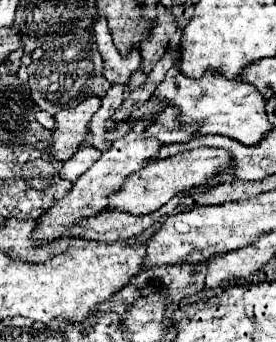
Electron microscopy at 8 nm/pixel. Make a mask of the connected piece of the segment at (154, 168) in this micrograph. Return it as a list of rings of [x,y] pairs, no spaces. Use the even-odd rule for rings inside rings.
[[[209,147],[183,151],[183,153],[177,153],[175,157],[153,161],[141,171],[137,171],[137,175],[129,177],[129,183],[125,183],[123,191],[111,199],[113,203],[111,209],[127,211],[133,215],[153,213],[161,209],[169,199],[181,193],[189,193],[195,187],[205,187],[211,177],[221,175],[225,169],[231,169],[231,167],[233,167],[233,157],[225,149],[209,149]]]

